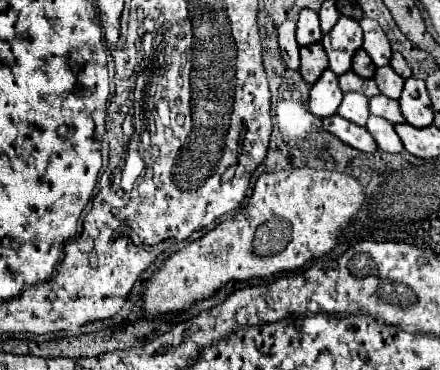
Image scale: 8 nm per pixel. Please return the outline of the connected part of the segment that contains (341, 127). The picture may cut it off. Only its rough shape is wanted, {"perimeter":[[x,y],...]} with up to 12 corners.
{"perimeter":[[338,114],[324,118],[324,128],[356,150],[378,148],[364,126]]}

